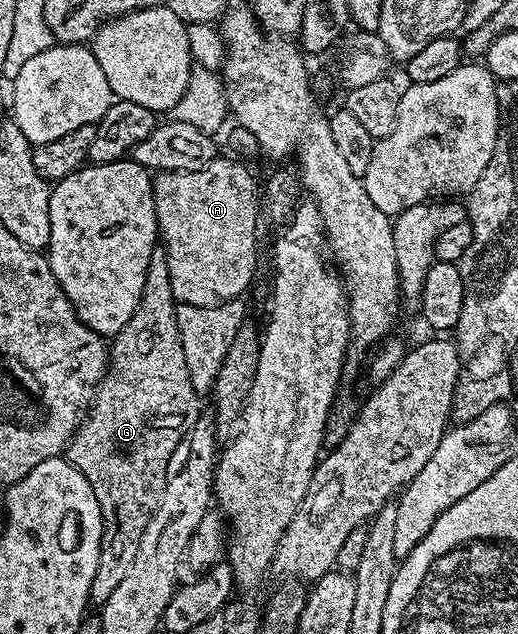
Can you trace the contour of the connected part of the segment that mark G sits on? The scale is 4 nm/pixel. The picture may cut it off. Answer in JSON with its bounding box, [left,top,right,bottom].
[65,247,201,607]

